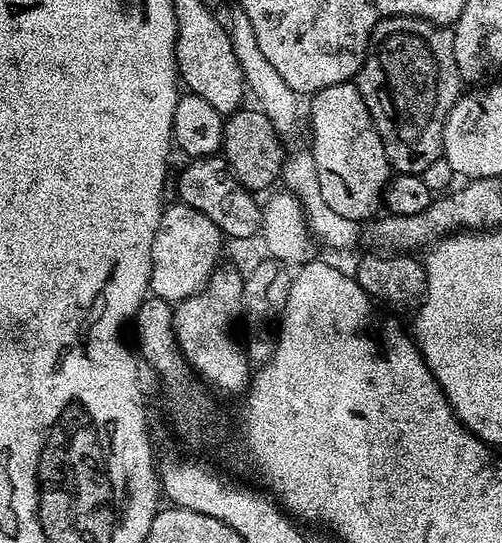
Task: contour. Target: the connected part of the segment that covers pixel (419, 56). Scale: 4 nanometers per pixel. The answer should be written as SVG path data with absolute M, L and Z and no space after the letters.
M387 16L371 32L367 57L363 59L357 83L361 98L365 98L365 106L369 106L369 114L377 126L377 134L381 134L392 169L404 176L422 176L430 164L443 155L443 127L461 95L459 71L453 58L452 29L418 20L416 16Z

